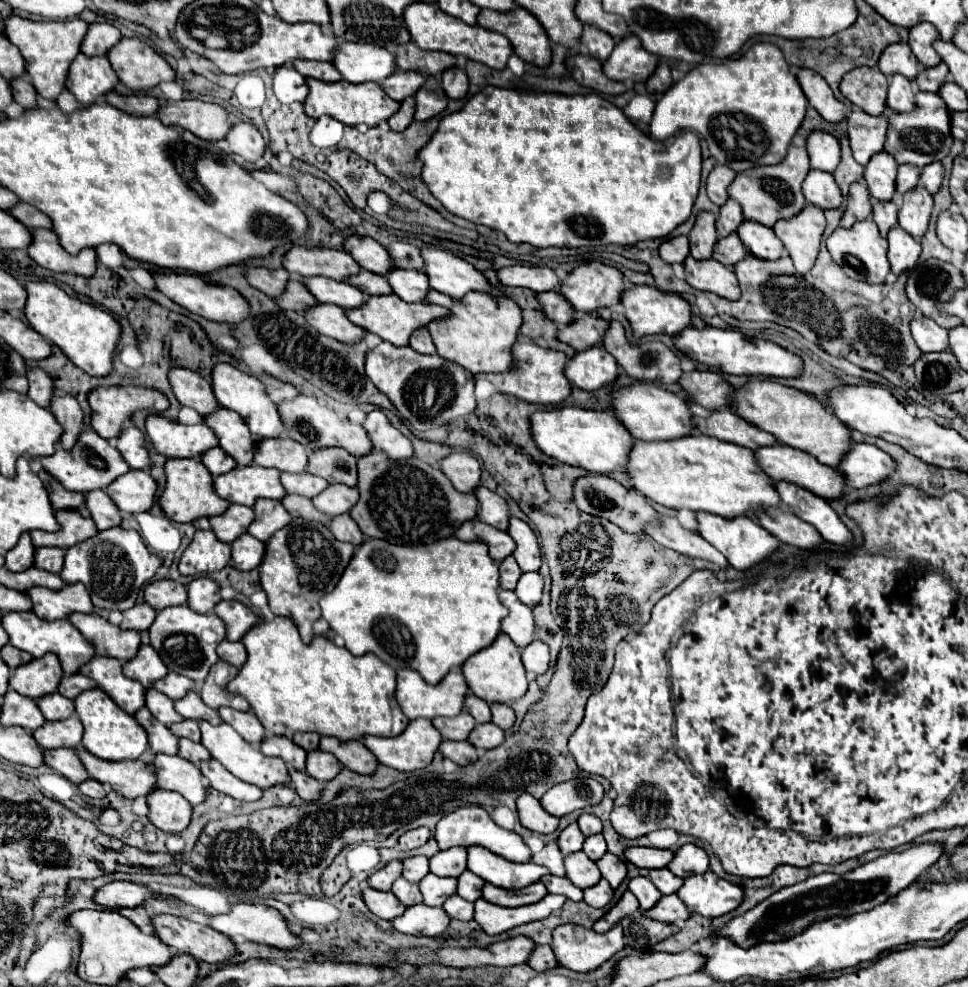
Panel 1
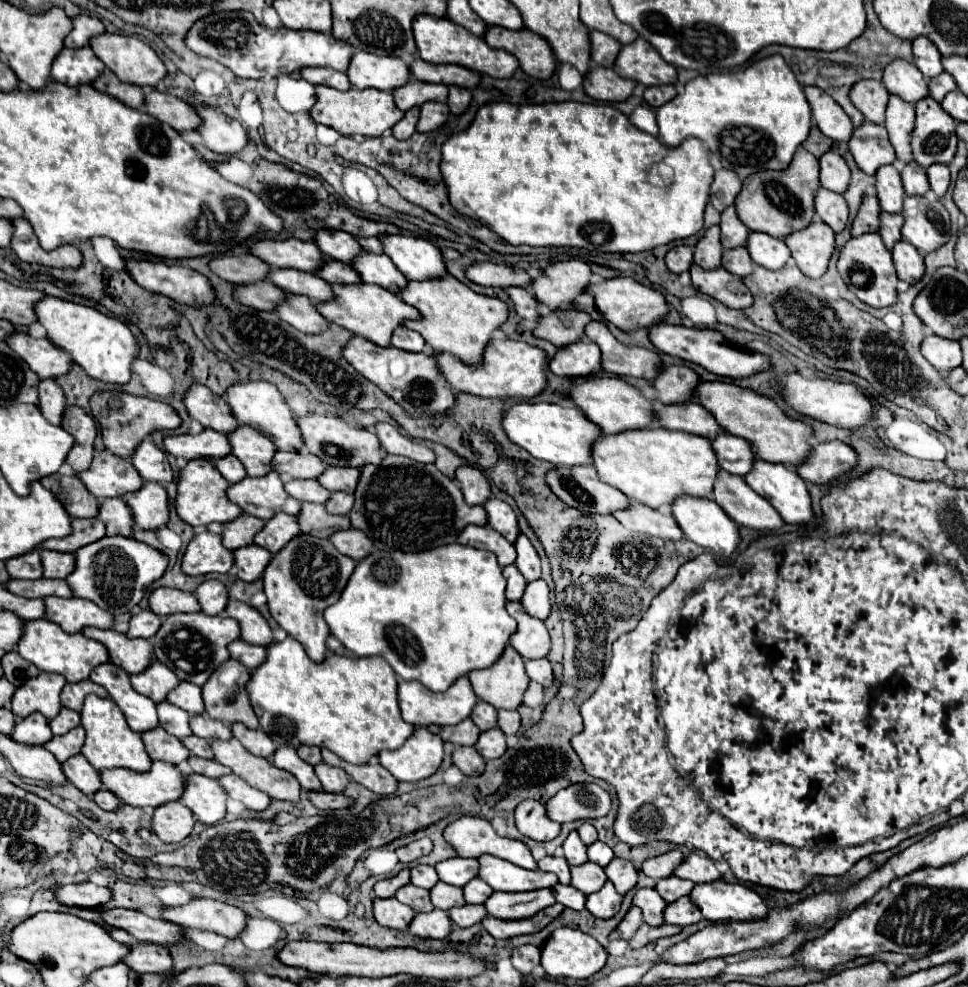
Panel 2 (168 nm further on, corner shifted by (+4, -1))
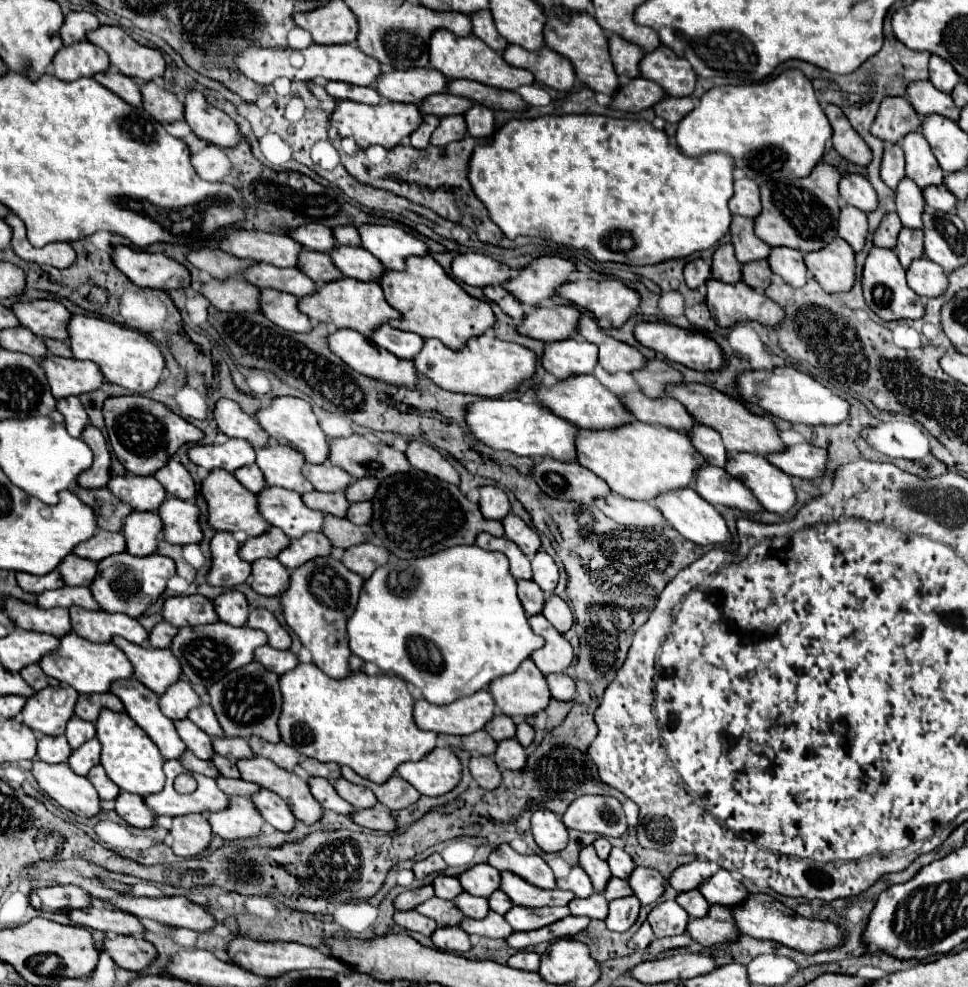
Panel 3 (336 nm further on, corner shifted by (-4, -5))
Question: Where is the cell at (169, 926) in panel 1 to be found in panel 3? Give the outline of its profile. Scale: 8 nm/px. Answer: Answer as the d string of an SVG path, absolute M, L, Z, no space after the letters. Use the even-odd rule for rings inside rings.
M90 905L84 909L74 909L66 913L74 925L98 929L106 935L142 935L142 923L124 911L106 909L104 905Z

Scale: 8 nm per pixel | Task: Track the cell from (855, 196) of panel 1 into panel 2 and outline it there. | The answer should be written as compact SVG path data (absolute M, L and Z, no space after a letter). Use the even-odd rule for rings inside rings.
M864 195L862 205L858 209L858 215L852 221L852 237L864 235L868 231L878 231L878 215L880 215L880 205L874 195Z

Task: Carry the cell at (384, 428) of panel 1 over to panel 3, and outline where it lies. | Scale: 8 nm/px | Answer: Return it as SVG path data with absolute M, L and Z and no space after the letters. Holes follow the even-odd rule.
M410 441L408 449L406 449L406 457L408 457L412 467L438 477L440 481L460 485L460 475L456 473L456 469L428 443Z

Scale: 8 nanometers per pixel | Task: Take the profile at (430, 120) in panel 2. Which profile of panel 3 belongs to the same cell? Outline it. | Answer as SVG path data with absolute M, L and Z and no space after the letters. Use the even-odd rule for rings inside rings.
M462 115L442 117L438 129L432 135L432 145L448 145L448 143L460 141L464 137L466 137L466 121Z

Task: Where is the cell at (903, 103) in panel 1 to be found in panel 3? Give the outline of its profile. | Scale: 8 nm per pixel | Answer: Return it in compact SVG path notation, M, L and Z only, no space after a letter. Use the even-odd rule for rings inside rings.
M910 133L900 141L906 153L906 177L910 177L918 187L926 189L930 185L942 185L944 171L932 157L928 141L922 133Z

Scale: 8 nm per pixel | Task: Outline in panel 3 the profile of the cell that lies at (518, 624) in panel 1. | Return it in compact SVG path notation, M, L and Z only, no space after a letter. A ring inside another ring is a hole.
M536 615L530 617L530 627L536 635L542 635L546 639L546 645L538 651L532 653L532 661L536 663L536 667L548 675L548 673L564 673L568 669L568 665L572 663L572 645L564 639L562 633L558 633L544 615Z

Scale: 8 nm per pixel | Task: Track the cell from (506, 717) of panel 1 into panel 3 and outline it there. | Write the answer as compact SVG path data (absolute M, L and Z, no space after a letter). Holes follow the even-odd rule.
M522 723L522 725L518 725L516 739L518 739L518 741L520 741L520 745L524 745L524 747L532 745L532 741L534 741L534 729L532 729L528 723Z

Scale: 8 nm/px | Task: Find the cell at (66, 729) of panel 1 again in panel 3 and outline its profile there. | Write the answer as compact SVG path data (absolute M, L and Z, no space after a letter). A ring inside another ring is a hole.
M92 739L92 741L88 741L86 745L74 749L72 755L70 755L70 759L68 759L70 769L72 769L74 773L78 773L78 775L84 775L84 777L86 777L86 775L90 773L90 769L92 769L94 765L98 765L98 763L100 763L100 743L98 743L96 739Z

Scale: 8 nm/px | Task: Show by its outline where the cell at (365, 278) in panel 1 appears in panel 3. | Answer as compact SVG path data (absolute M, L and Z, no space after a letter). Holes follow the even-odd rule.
M302 249L302 257L298 257L298 269L312 281L316 281L316 285L324 285L342 277L340 271L334 267L332 259L328 257L328 253L308 249Z

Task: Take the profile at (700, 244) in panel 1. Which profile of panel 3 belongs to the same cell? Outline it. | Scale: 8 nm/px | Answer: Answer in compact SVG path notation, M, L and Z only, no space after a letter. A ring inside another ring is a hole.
M730 243L716 249L712 259L712 277L724 283L738 283L742 279L742 265L734 257L734 247Z

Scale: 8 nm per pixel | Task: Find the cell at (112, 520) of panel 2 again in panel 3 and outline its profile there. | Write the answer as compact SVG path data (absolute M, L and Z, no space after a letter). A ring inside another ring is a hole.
M132 513L124 519L124 529L122 529L126 543L128 543L128 553L146 557L150 553L156 553L158 549L158 539L162 533L162 519L158 513Z

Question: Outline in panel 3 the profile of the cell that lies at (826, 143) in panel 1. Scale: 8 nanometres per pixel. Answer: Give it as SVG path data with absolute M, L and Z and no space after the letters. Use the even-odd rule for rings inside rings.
M846 175L840 181L840 197L842 203L852 205L864 213L872 213L878 209L878 195L870 181L862 175Z

